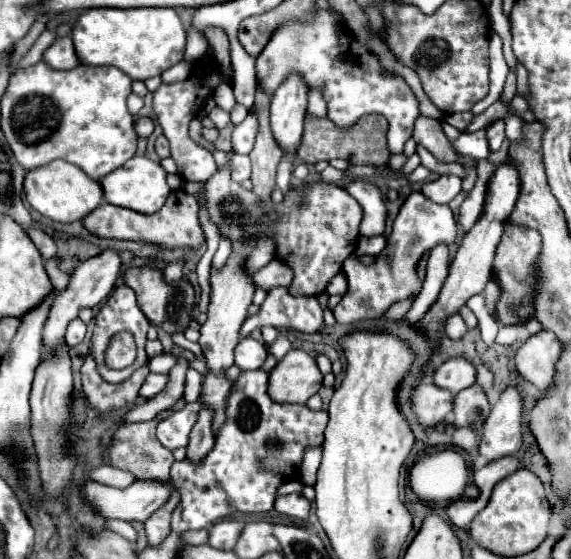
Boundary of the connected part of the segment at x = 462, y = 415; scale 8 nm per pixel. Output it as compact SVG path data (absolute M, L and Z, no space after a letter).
M472 385L454 397L454 427L480 429L490 413L490 403L482 387Z

